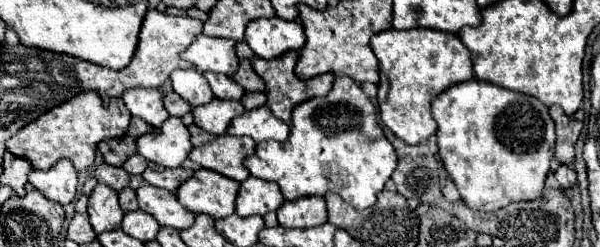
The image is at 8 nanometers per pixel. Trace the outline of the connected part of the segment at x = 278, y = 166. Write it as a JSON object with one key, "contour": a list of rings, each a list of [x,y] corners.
{"contour":[[[337,77],[325,97],[303,101],[293,109],[293,125],[287,141],[257,143],[255,155],[247,157],[245,167],[253,177],[275,181],[287,201],[333,191],[351,207],[363,211],[373,207],[377,193],[397,167],[397,155],[377,123],[375,105],[349,77]]]}

